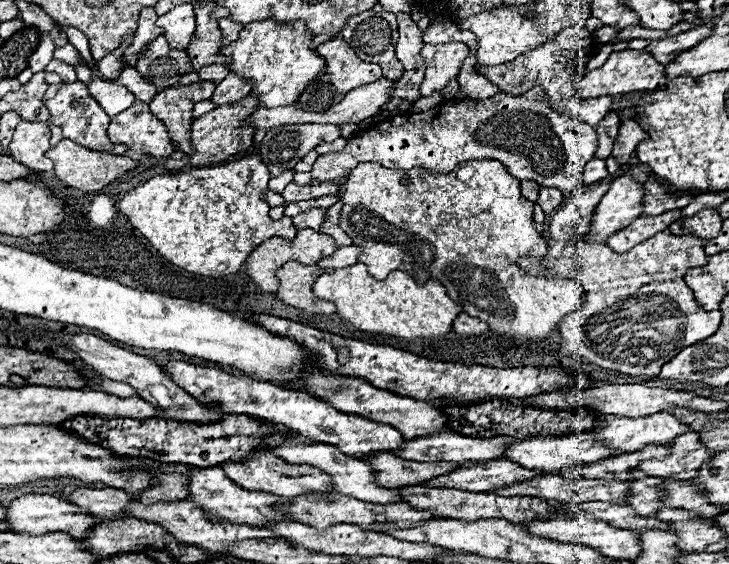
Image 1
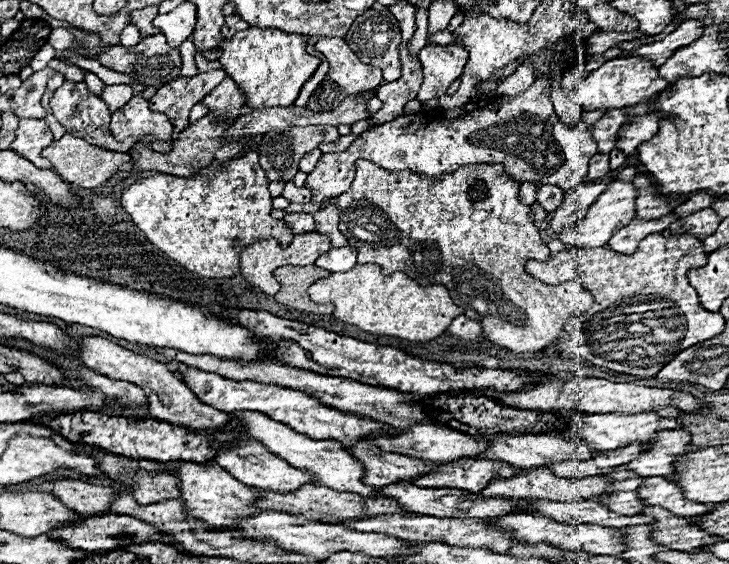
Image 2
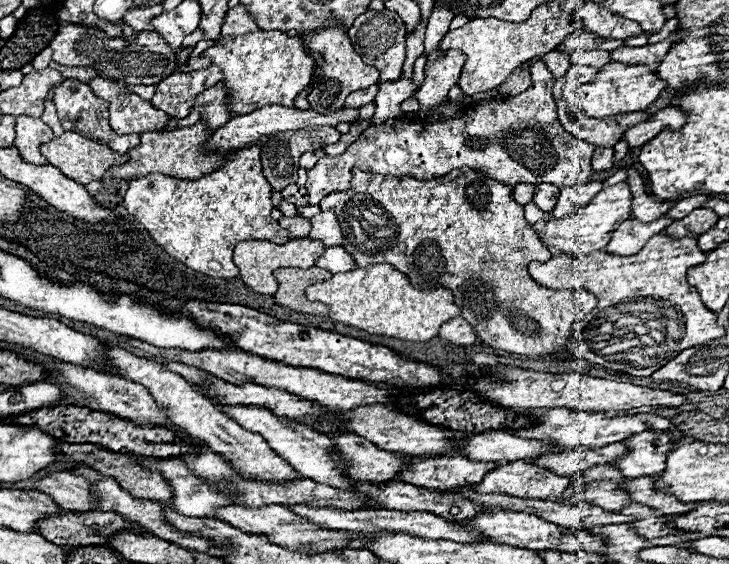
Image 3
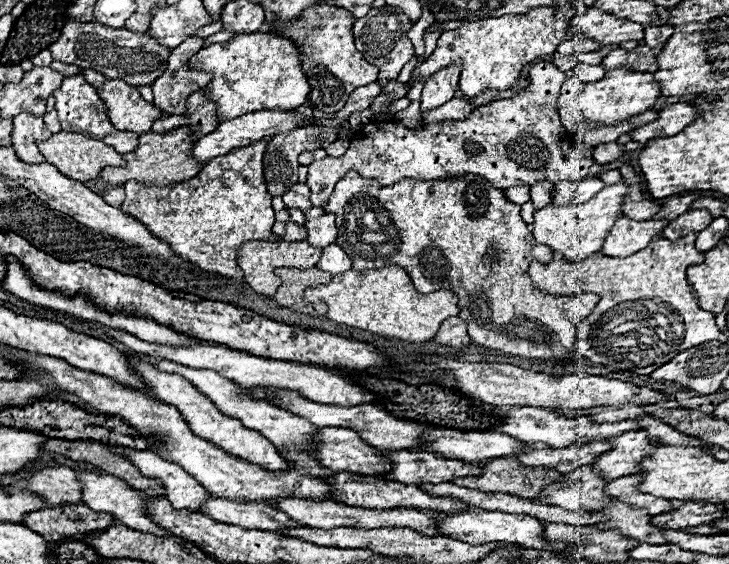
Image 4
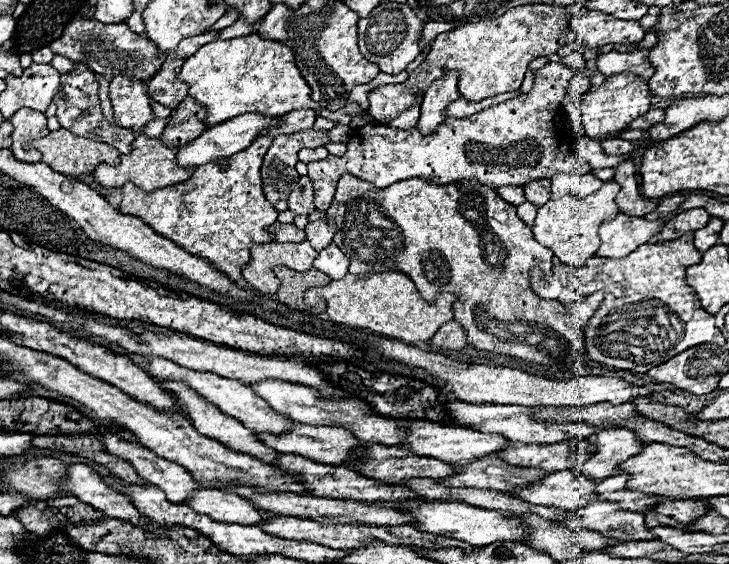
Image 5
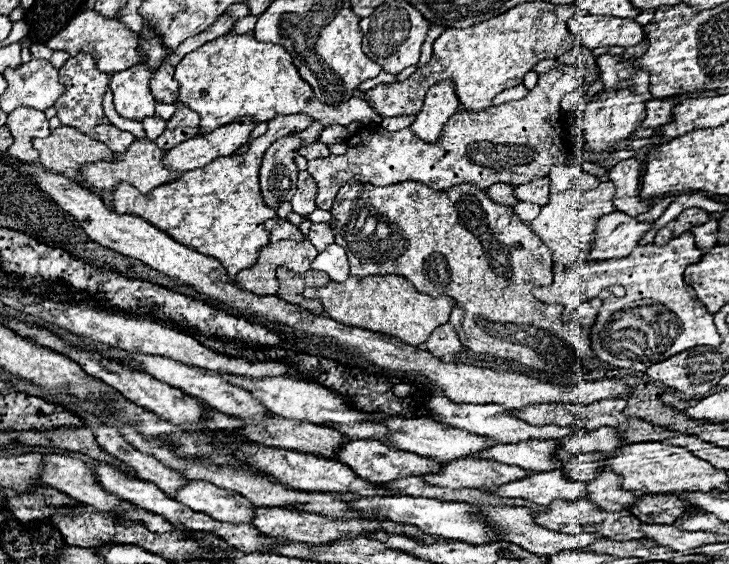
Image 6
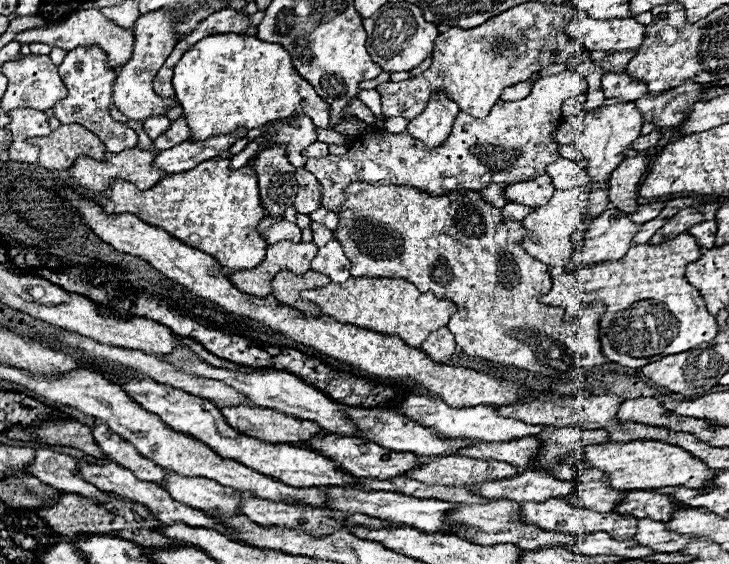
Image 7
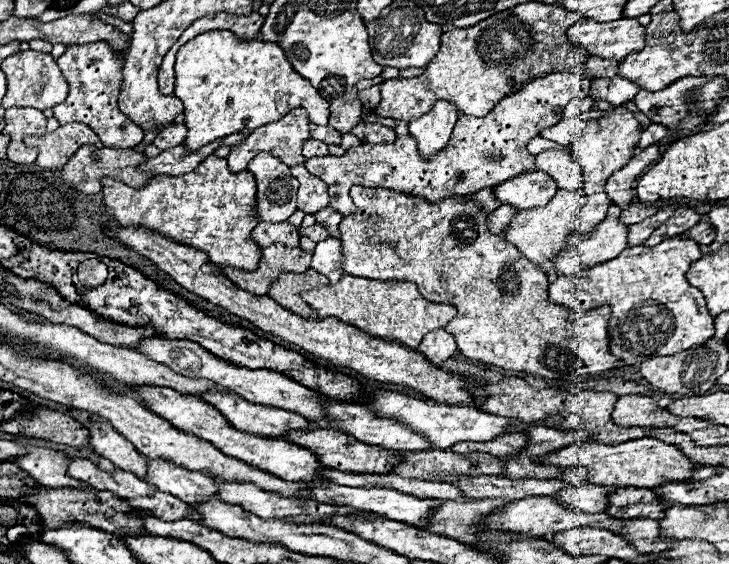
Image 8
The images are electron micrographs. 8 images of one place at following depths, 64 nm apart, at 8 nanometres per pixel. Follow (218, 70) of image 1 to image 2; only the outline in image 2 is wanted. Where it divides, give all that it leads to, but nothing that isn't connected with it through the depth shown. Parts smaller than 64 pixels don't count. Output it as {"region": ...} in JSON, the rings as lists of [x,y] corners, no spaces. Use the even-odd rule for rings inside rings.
{"region":[[[200,52],[195,54],[195,63],[199,72],[204,73],[213,69],[224,69],[220,63],[207,61]]]}

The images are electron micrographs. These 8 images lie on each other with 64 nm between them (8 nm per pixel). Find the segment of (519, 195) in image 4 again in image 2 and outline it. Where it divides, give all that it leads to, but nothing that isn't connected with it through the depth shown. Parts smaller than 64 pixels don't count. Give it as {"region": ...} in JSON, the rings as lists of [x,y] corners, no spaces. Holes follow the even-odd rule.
{"region":[[[524,182],[522,186],[520,186],[520,200],[524,202],[524,204],[534,204],[536,202],[536,190],[538,190],[538,186],[536,184],[532,184],[532,182]]]}

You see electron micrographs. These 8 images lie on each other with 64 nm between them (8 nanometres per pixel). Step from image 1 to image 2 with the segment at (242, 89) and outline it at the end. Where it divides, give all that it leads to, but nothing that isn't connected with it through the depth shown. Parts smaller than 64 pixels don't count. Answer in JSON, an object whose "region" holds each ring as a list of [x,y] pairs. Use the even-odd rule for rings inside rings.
{"region":[[[226,76],[202,102],[210,108],[210,112],[222,112],[226,118],[238,118],[244,100],[244,90],[230,76]]]}

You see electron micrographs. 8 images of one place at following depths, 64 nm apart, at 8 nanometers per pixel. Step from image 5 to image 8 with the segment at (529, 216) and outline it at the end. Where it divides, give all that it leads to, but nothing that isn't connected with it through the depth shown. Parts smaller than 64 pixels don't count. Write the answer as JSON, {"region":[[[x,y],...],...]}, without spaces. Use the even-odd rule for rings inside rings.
{"region":[[[500,206],[498,210],[494,210],[490,214],[490,220],[488,220],[490,232],[494,232],[494,234],[502,232],[506,228],[508,220],[512,220],[512,216],[516,216],[516,214],[518,214],[518,210],[516,208],[510,208],[510,206]]]}

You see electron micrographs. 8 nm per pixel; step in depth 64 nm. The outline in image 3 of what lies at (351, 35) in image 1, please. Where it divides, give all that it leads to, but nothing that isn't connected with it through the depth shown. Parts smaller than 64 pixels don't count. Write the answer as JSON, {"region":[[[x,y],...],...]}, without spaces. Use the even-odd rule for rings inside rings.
{"region":[[[366,10],[358,20],[354,20],[348,30],[352,48],[362,56],[362,60],[380,70],[380,82],[398,80],[402,74],[402,64],[406,58],[406,28],[404,22],[390,10]]]}

